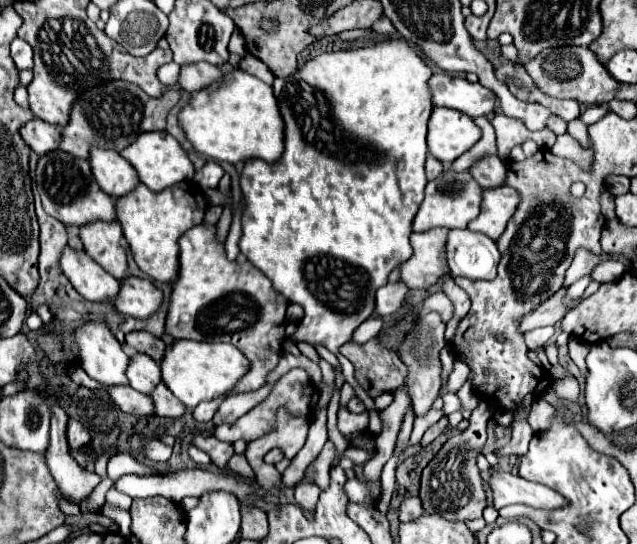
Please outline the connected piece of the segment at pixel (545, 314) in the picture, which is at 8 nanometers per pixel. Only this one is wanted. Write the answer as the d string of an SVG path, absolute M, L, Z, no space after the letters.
M562 287L554 297L550 297L544 305L540 305L538 309L534 309L532 313L528 313L522 321L520 321L520 331L530 331L536 327L544 327L544 325L556 325L558 321L564 319L564 315L574 309L582 299L574 299L574 301L566 301L566 287Z

